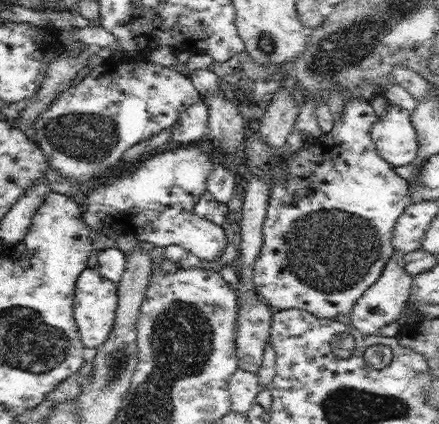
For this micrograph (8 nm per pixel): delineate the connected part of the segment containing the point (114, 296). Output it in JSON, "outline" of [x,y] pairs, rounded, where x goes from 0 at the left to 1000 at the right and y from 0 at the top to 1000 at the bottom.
{"outline":[[[194,630],[171,663],[166,750],[175,764],[189,818],[216,818],[239,809],[248,781],[257,776],[269,724],[269,679],[264,667],[235,653],[219,632]]]}

